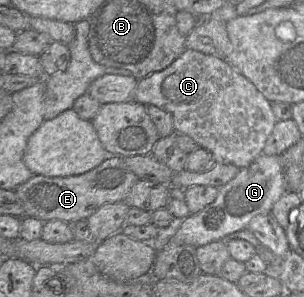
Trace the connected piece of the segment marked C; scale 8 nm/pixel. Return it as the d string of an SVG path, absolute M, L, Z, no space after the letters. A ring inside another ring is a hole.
M187 48L165 69L139 79L133 100L169 112L176 133L190 136L201 148L212 154L216 163L232 164L239 169L249 166L262 154L266 140L277 122L272 103L226 60Z

